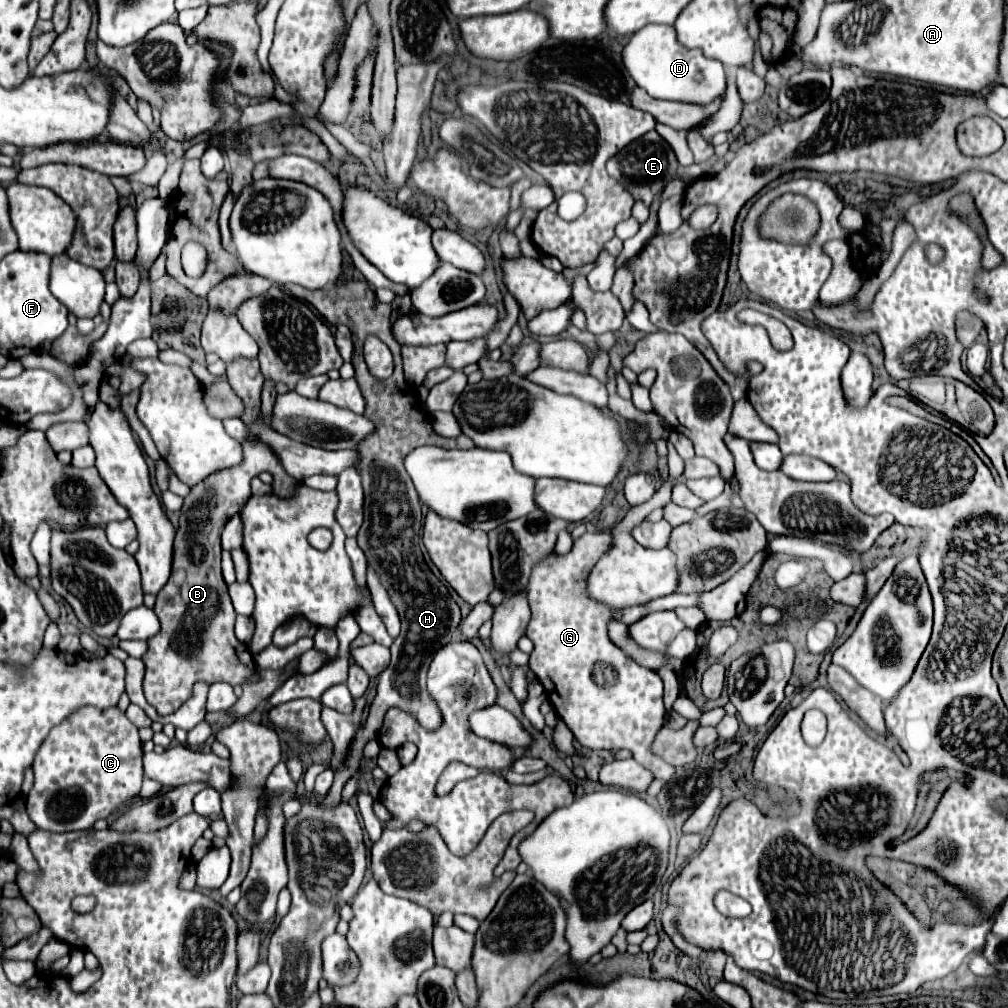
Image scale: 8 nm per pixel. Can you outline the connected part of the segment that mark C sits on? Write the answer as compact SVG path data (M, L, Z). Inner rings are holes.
M87 708L79 710L79 714L71 714L61 726L55 726L39 754L33 762L35 784L27 796L27 814L35 822L37 828L47 832L71 832L71 830L87 830L99 818L107 818L121 804L133 800L141 790L143 766L141 766L141 740L135 724L127 720L127 716L119 708Z

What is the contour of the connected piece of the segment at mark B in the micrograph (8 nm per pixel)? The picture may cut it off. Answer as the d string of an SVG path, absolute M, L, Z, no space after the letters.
M255 436L243 442L243 460L233 466L219 470L191 488L183 498L183 508L179 516L179 528L173 544L173 570L169 582L157 594L155 614L161 622L161 630L155 638L149 638L149 650L143 656L145 680L143 690L147 702L157 710L159 716L173 714L191 698L193 684L205 682L227 682L233 688L241 688L241 696L235 706L227 710L231 720L249 716L263 700L267 700L283 682L297 676L299 660L291 660L281 670L261 670L257 668L249 648L237 640L233 632L235 610L227 594L227 584L221 576L221 532L229 518L237 514L251 496L251 478L262 472L273 476L273 491L281 498L295 496L301 482L289 476L277 458L277 454Z

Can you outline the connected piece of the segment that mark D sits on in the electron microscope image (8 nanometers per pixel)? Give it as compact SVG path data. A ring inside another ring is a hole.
M649 24L635 32L623 48L623 64L637 86L659 100L707 106L713 100L723 98L727 90L723 64L719 60L705 58L701 50L691 50L679 44L675 28L667 24Z

